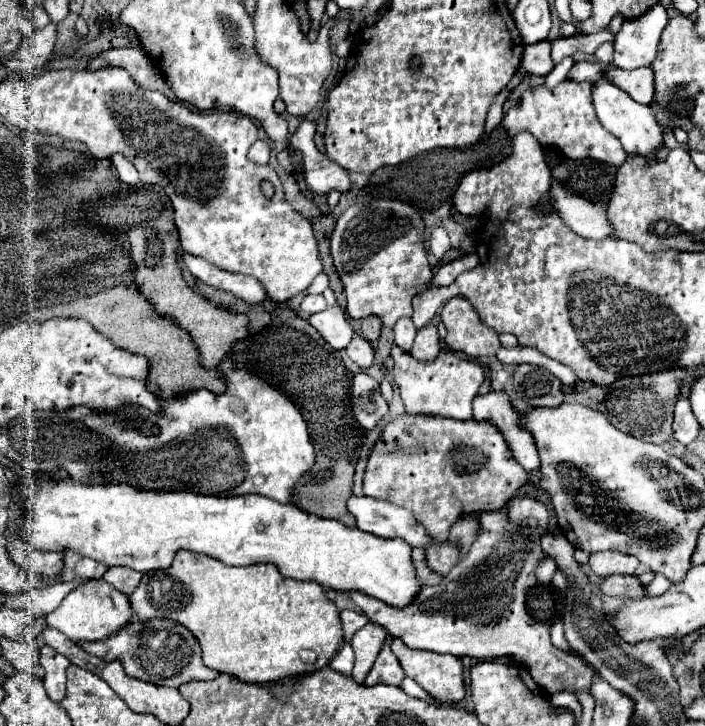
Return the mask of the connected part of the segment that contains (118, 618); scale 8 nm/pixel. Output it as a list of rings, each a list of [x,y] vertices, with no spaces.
[[[88,580],[76,586],[72,592],[66,594],[62,604],[46,616],[46,624],[66,634],[72,642],[106,640],[106,636],[112,636],[114,632],[118,632],[118,628],[126,628],[130,620],[132,620],[132,610],[128,598],[116,592],[104,580]]]

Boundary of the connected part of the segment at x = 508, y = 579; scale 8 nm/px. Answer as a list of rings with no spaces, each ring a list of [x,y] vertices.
[[[530,518],[528,522],[508,522],[502,532],[486,532],[482,530],[468,550],[466,558],[454,568],[444,584],[420,588],[412,604],[404,608],[396,608],[390,604],[384,604],[364,592],[350,592],[354,604],[370,618],[370,622],[380,624],[388,630],[390,636],[402,638],[406,646],[418,648],[418,650],[430,650],[438,654],[452,654],[452,656],[468,656],[476,660],[488,660],[488,658],[500,658],[500,656],[512,656],[520,666],[524,666],[530,676],[536,680],[536,684],[546,690],[548,696],[554,696],[558,692],[588,692],[594,684],[594,668],[586,664],[586,660],[580,654],[562,652],[556,648],[550,640],[550,628],[548,626],[536,626],[536,622],[526,612],[526,596],[536,586],[536,566],[542,560],[542,528],[536,518]]]

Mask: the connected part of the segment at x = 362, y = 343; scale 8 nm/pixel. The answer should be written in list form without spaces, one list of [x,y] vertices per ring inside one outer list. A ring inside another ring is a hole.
[[[354,334],[354,340],[344,350],[360,368],[368,368],[374,362],[374,350],[372,350],[370,342],[358,334]]]

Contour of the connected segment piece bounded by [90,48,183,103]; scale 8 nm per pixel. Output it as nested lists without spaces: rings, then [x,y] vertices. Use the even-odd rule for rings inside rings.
[[[116,48],[116,50],[102,52],[98,58],[94,58],[90,62],[90,68],[104,68],[104,66],[120,66],[126,72],[130,72],[130,76],[136,80],[136,84],[142,86],[144,90],[158,90],[164,96],[168,96],[170,101],[183,103],[170,90],[162,72],[158,72],[154,68],[154,64],[150,62],[150,58],[144,56],[144,52],[140,52],[140,50]]]

